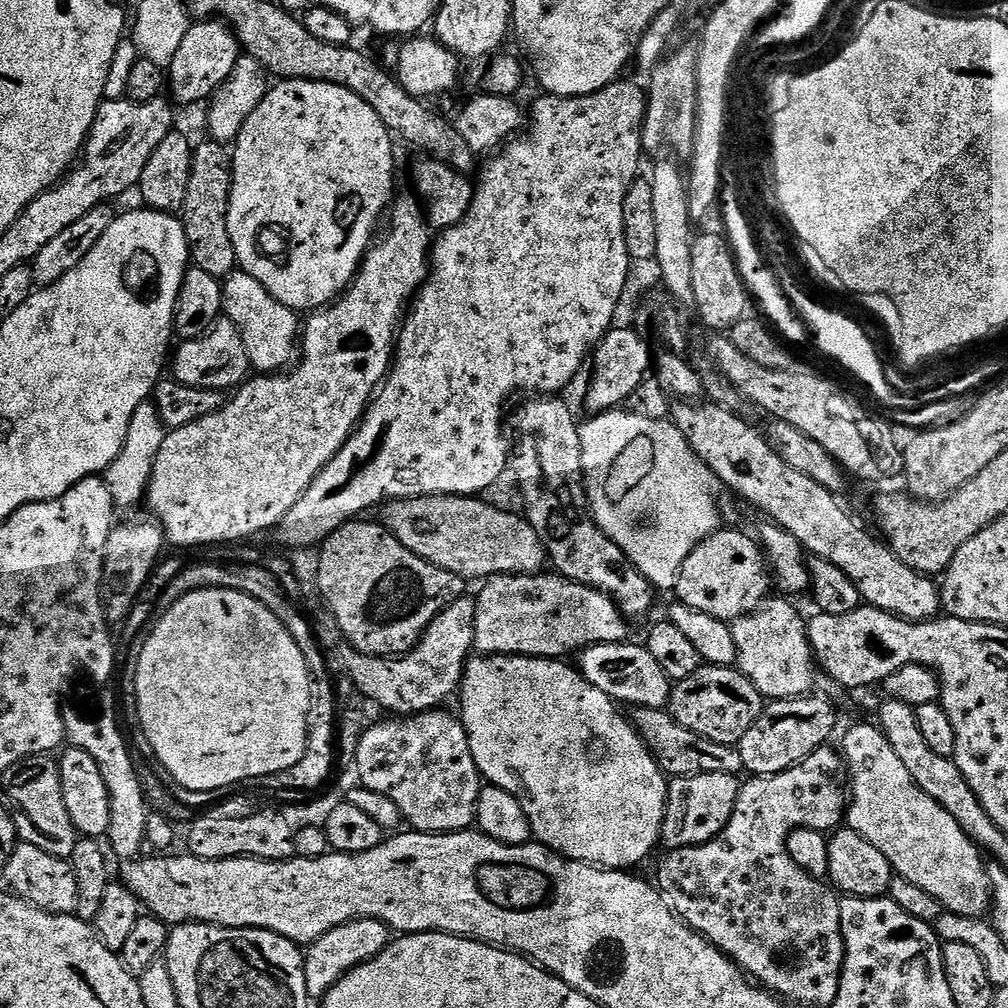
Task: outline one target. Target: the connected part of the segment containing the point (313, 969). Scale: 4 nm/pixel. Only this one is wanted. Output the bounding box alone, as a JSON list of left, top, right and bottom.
[304,920,394,1001]

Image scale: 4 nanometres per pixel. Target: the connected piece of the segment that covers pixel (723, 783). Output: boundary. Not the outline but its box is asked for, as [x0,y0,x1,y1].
[660,774,741,849]

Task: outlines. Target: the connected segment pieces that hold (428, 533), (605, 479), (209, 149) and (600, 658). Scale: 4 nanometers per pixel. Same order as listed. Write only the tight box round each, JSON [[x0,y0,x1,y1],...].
[[379,496,546,582],[580,410,721,589],[182,138,238,281],[578,644,672,709]]

